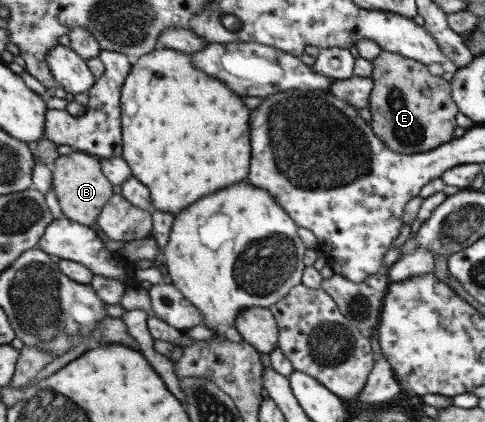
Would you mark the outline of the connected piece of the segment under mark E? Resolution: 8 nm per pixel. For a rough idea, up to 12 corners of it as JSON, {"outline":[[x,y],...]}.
{"outline":[[388,51],[371,60],[371,128],[399,154],[454,139],[450,82]]}

